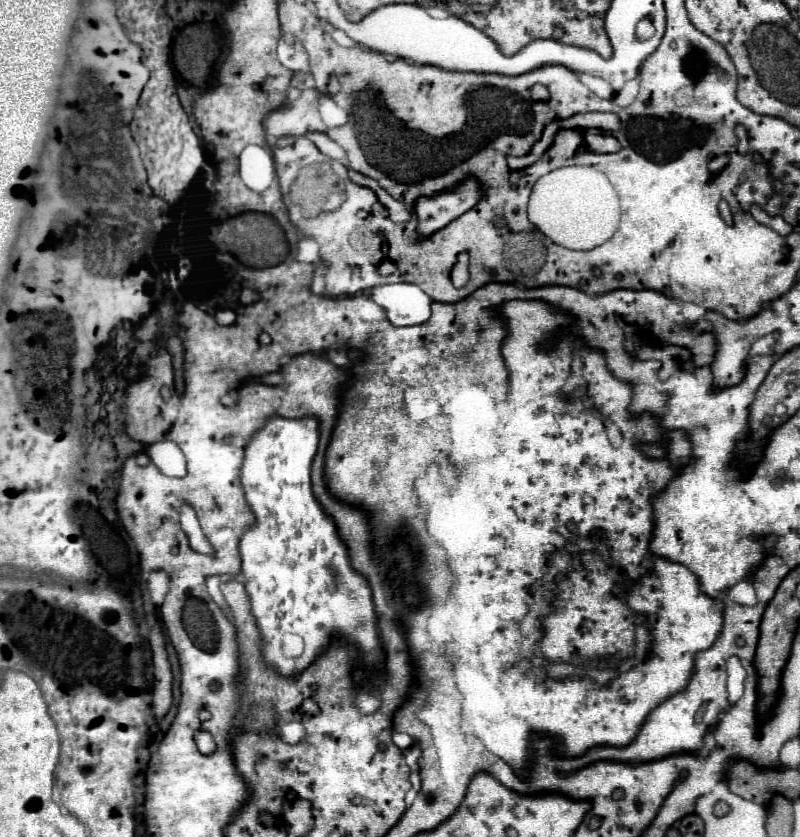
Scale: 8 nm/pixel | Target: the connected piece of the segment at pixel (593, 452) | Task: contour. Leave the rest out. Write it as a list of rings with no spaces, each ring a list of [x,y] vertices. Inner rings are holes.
[[[510,300],[510,302],[506,302],[506,304],[504,304],[504,306],[502,306],[502,314],[504,314],[504,318],[508,318],[508,336],[506,336],[506,340],[504,340],[504,342],[506,342],[506,344],[502,344],[502,356],[504,356],[504,360],[506,360],[506,366],[508,366],[508,372],[510,372],[510,382],[508,382],[508,394],[506,394],[506,398],[504,398],[504,400],[502,400],[502,402],[500,402],[500,404],[502,404],[502,416],[498,416],[498,420],[494,420],[494,424],[486,424],[486,428],[482,428],[482,432],[474,432],[474,436],[470,436],[470,440],[462,440],[462,444],[454,444],[454,448],[446,448],[446,452],[438,452],[438,460],[434,460],[434,464],[430,464],[430,468],[434,468],[434,480],[430,480],[430,492],[424,492],[424,494],[422,494],[422,500],[414,500],[414,504],[410,504],[410,520],[406,520],[406,524],[402,524],[402,526],[404,526],[404,528],[406,528],[406,530],[408,530],[408,532],[410,532],[410,538],[412,538],[412,542],[414,542],[414,546],[416,546],[416,550],[420,550],[420,554],[422,554],[422,564],[420,564],[420,568],[418,568],[418,574],[416,574],[416,580],[418,580],[418,584],[420,584],[420,588],[422,588],[422,596],[424,596],[424,600],[426,600],[426,606],[422,606],[422,608],[418,608],[418,610],[414,610],[414,612],[410,612],[410,614],[408,614],[408,616],[410,616],[410,618],[408,618],[408,640],[410,640],[410,644],[412,644],[412,648],[418,648],[418,644],[420,644],[420,662],[422,662],[422,664],[420,664],[420,666],[424,666],[424,674],[426,674],[426,678],[428,678],[428,680],[430,680],[430,696],[428,696],[428,704],[426,704],[426,706],[422,706],[422,708],[418,708],[418,710],[416,710],[416,716],[418,716],[418,718],[420,718],[420,720],[422,720],[422,722],[424,722],[424,724],[428,724],[428,726],[430,726],[430,730],[438,730],[438,732],[436,732],[436,734],[438,734],[438,736],[448,736],[448,734],[452,734],[452,736],[454,736],[454,730],[458,730],[458,724],[460,724],[460,726],[462,726],[462,730],[464,730],[464,732],[470,732],[470,734],[476,734],[476,736],[478,736],[478,738],[480,738],[480,740],[482,740],[482,742],[484,742],[484,746],[486,746],[486,750],[490,750],[490,752],[492,752],[492,754],[496,754],[496,756],[500,756],[500,758],[502,758],[502,760],[504,760],[504,762],[508,762],[508,764],[510,764],[510,766],[512,766],[512,768],[514,768],[514,772],[516,772],[516,774],[520,774],[520,776],[522,776],[522,774],[526,774],[526,764],[528,764],[528,754],[530,754],[530,732],[538,732],[538,734],[546,734],[546,736],[556,736],[556,738],[558,738],[558,742],[560,742],[560,746],[558,746],[558,754],[562,754],[562,756],[580,756],[580,754],[584,754],[584,752],[586,752],[586,750],[588,750],[588,748],[592,748],[592,746],[626,746],[626,744],[630,744],[630,742],[632,742],[632,740],[634,740],[634,736],[636,736],[636,734],[638,734],[638,728],[640,728],[640,726],[642,726],[642,722],[644,722],[644,720],[646,720],[646,716],[648,716],[648,712],[650,712],[650,710],[654,710],[654,708],[656,708],[656,706],[658,706],[658,704],[660,704],[660,702],[662,702],[662,700],[666,700],[666,698],[668,698],[668,696],[672,696],[672,694],[676,694],[676,692],[680,692],[680,690],[682,690],[682,688],[684,688],[684,686],[686,686],[686,682],[688,682],[688,678],[690,678],[690,672],[692,672],[692,662],[694,662],[694,654],[696,654],[696,652],[700,652],[700,650],[706,650],[706,648],[710,648],[710,646],[712,646],[712,644],[714,644],[714,640],[716,640],[716,638],[718,638],[718,634],[720,634],[720,630],[722,630],[722,612],[710,612],[710,604],[708,604],[708,596],[706,596],[706,594],[702,594],[702,592],[700,592],[700,586],[698,586],[698,578],[696,578],[696,576],[694,576],[694,574],[692,574],[692,572],[690,572],[690,570],[688,570],[688,568],[686,568],[686,566],[680,566],[680,564],[674,564],[674,562],[668,562],[668,560],[666,560],[666,564],[664,564],[664,560],[656,560],[656,564],[654,564],[654,574],[656,574],[656,576],[654,576],[654,582],[652,582],[652,576],[649,576],[649,575],[644,575],[644,574],[646,574],[646,570],[644,570],[644,568],[642,568],[642,566],[640,566],[640,564],[642,564],[642,562],[644,562],[644,558],[646,558],[646,554],[648,554],[648,542],[650,542],[650,536],[652,536],[652,508],[650,508],[650,496],[652,496],[652,494],[658,494],[658,492],[662,492],[662,490],[664,490],[664,488],[666,488],[666,484],[668,484],[668,482],[670,482],[670,480],[672,480],[672,476],[674,476],[674,474],[676,474],[676,468],[680,468],[680,466],[682,466],[682,464],[686,464],[686,462],[688,462],[688,458],[690,458],[690,442],[688,442],[688,440],[686,440],[686,434],[684,434],[684,432],[662,432],[662,430],[660,430],[660,424],[658,424],[658,420],[656,420],[656,418],[652,418],[652,416],[648,416],[648,414],[644,414],[644,416],[640,416],[640,418],[634,418],[634,420],[632,420],[632,418],[630,418],[630,414],[628,414],[628,404],[630,404],[630,398],[632,398],[632,392],[630,392],[630,386],[628,386],[628,384],[626,384],[626,382],[620,382],[620,380],[618,380],[618,378],[614,378],[614,376],[612,376],[612,372],[610,372],[610,370],[608,370],[608,368],[606,368],[606,362],[604,362],[604,356],[602,356],[602,352],[590,352],[590,354],[586,354],[586,352],[578,352],[578,356],[580,356],[580,362],[582,362],[582,378],[584,378],[584,386],[582,386],[582,392],[584,392],[584,400],[586,400],[586,410],[584,410],[584,412],[582,412],[582,414],[580,414],[580,416],[576,416],[576,418],[574,418],[574,416],[568,416],[568,414],[564,414],[564,400],[566,400],[566,398],[564,398],[564,396],[562,396],[562,394],[560,394],[560,390],[562,390],[562,386],[564,386],[564,382],[566,382],[566,378],[568,378],[568,376],[570,376],[570,364],[572,364],[572,342],[570,342],[570,340],[568,340],[568,338],[566,338],[566,336],[562,336],[562,340],[560,340],[560,342],[554,342],[554,338],[556,338],[556,332],[558,332],[558,328],[564,328],[564,326],[566,326],[566,324],[570,324],[570,318],[568,318],[568,316],[566,316],[566,314],[562,314],[562,312],[554,312],[554,308],[552,308],[552,306],[548,306],[548,304],[546,304],[546,302],[540,302],[540,300]],[[662,438],[664,438],[664,440],[668,440],[668,444],[670,444],[670,452],[668,452],[668,456],[666,456],[666,458],[664,458],[664,460],[646,460],[646,458],[644,458],[644,456],[642,456],[642,454],[640,454],[640,450],[636,450],[636,442],[658,442],[658,440],[662,440]],[[568,524],[576,524],[576,532],[572,532],[572,530],[570,530],[570,528],[568,528]],[[585,551],[594,551],[594,552],[596,552],[596,553],[599,553],[599,554],[602,554],[602,557],[603,557],[603,560],[604,560],[604,562],[605,562],[605,563],[606,563],[606,564],[607,564],[607,565],[608,565],[608,566],[606,566],[606,564],[604,564],[604,562],[602,562],[602,558],[600,558],[600,556],[598,556],[598,554],[592,554],[592,552],[586,552],[586,554],[584,554],[584,556],[580,556],[580,558],[576,558],[576,560],[574,560],[574,562],[572,562],[572,566],[570,566],[570,568],[568,568],[568,576],[556,576],[556,586],[558,586],[558,600],[556,600],[556,606],[558,606],[558,610],[556,610],[556,612],[552,612],[552,614],[550,614],[550,616],[548,616],[548,618],[546,618],[546,620],[544,620],[544,628],[546,628],[546,636],[544,636],[544,631],[543,631],[543,629],[542,629],[542,626],[541,626],[541,619],[542,619],[542,617],[546,617],[546,616],[547,616],[547,614],[548,614],[548,613],[549,613],[549,612],[551,612],[551,611],[552,611],[552,610],[553,610],[553,609],[554,609],[554,607],[553,607],[553,604],[552,604],[552,603],[553,603],[553,601],[554,601],[554,599],[555,599],[555,594],[554,594],[554,591],[555,591],[555,584],[554,584],[554,582],[553,582],[553,578],[554,578],[554,577],[555,577],[555,575],[556,575],[556,574],[558,574],[558,573],[560,573],[560,572],[564,572],[564,571],[566,571],[566,569],[567,569],[567,567],[568,567],[568,566],[569,566],[569,564],[570,564],[570,561],[571,561],[571,559],[572,559],[572,557],[573,557],[573,555],[574,555],[574,554],[576,554],[576,553],[579,553],[579,552],[585,552]],[[610,556],[612,556],[612,560],[614,560],[614,564],[616,564],[616,566],[618,566],[618,568],[620,568],[620,570],[622,570],[622,574],[624,574],[624,576],[625,576],[625,577],[626,577],[626,578],[627,578],[627,579],[628,579],[628,580],[629,580],[629,581],[630,581],[630,582],[631,582],[631,584],[634,584],[634,590],[632,590],[632,593],[629,593],[629,597],[627,597],[627,604],[628,604],[628,606],[629,606],[629,608],[630,608],[630,609],[631,609],[631,611],[632,611],[632,612],[633,612],[633,613],[636,613],[636,612],[637,612],[637,613],[640,613],[640,614],[642,614],[642,616],[643,616],[643,617],[644,617],[644,621],[643,621],[643,622],[641,622],[641,623],[640,623],[640,624],[639,624],[639,625],[641,625],[641,624],[647,624],[647,622],[653,622],[653,624],[652,624],[652,629],[651,629],[651,632],[652,632],[652,634],[653,634],[653,635],[654,635],[654,636],[648,636],[648,635],[647,635],[647,634],[646,634],[646,631],[648,631],[648,630],[645,630],[645,635],[637,635],[637,640],[636,640],[636,644],[635,644],[635,652],[634,652],[634,624],[636,624],[636,622],[638,622],[638,620],[640,620],[640,618],[636,618],[636,616],[632,616],[632,614],[630,614],[630,610],[628,610],[628,606],[624,606],[624,604],[622,604],[622,602],[620,602],[620,600],[622,600],[622,599],[626,599],[626,598],[625,598],[625,597],[626,597],[626,595],[627,595],[627,593],[626,593],[626,592],[621,592],[621,590],[626,590],[626,589],[627,589],[627,587],[625,587],[625,582],[622,582],[622,583],[618,583],[618,584],[617,584],[617,588],[618,588],[618,590],[620,590],[620,592],[618,592],[618,593],[617,593],[617,598],[616,598],[616,596],[614,596],[614,592],[616,592],[616,582],[618,582],[618,580],[620,580],[620,574],[618,574],[618,572],[616,572],[616,568],[608,568],[608,567],[610,567],[610,566],[611,566],[611,565],[612,565],[612,560],[611,560],[611,557],[610,557]],[[640,576],[641,576],[641,586],[638,586],[638,584],[636,584],[636,580],[638,580],[638,578],[640,578]],[[541,640],[542,640],[542,644],[540,644],[540,648],[538,648],[538,652],[540,652],[540,654],[542,654],[542,656],[546,656],[546,658],[548,658],[548,660],[552,660],[552,662],[556,662],[556,660],[564,660],[564,662],[566,662],[566,663],[562,663],[562,662],[558,662],[558,663],[553,663],[553,664],[551,664],[551,663],[550,663],[550,662],[548,662],[548,661],[547,661],[547,660],[546,660],[546,659],[545,659],[545,658],[543,658],[543,657],[541,657],[541,656],[536,656],[536,655],[535,655],[535,653],[534,653],[534,651],[535,651],[535,648],[536,648],[536,646],[537,646],[537,645],[538,645],[538,644],[539,644],[539,643],[540,643],[540,642],[541,642]],[[634,655],[636,655],[636,656],[638,656],[638,660],[628,660],[628,661],[626,661],[626,662],[625,662],[625,663],[624,663],[624,666],[623,666],[623,667],[621,667],[621,668],[620,668],[620,669],[618,669],[618,670],[617,670],[617,671],[615,671],[615,670],[611,670],[611,669],[614,669],[614,668],[616,668],[616,667],[619,667],[619,666],[620,666],[620,665],[621,665],[621,663],[622,663],[622,662],[623,662],[623,661],[624,661],[624,660],[626,660],[626,659],[633,659],[633,658],[634,658]],[[584,670],[585,670],[585,673],[586,673],[586,674],[584,674],[584,676],[580,676],[580,678],[570,678],[570,676],[571,676],[571,677],[574,677],[574,676],[576,676],[576,671],[584,671]]]

